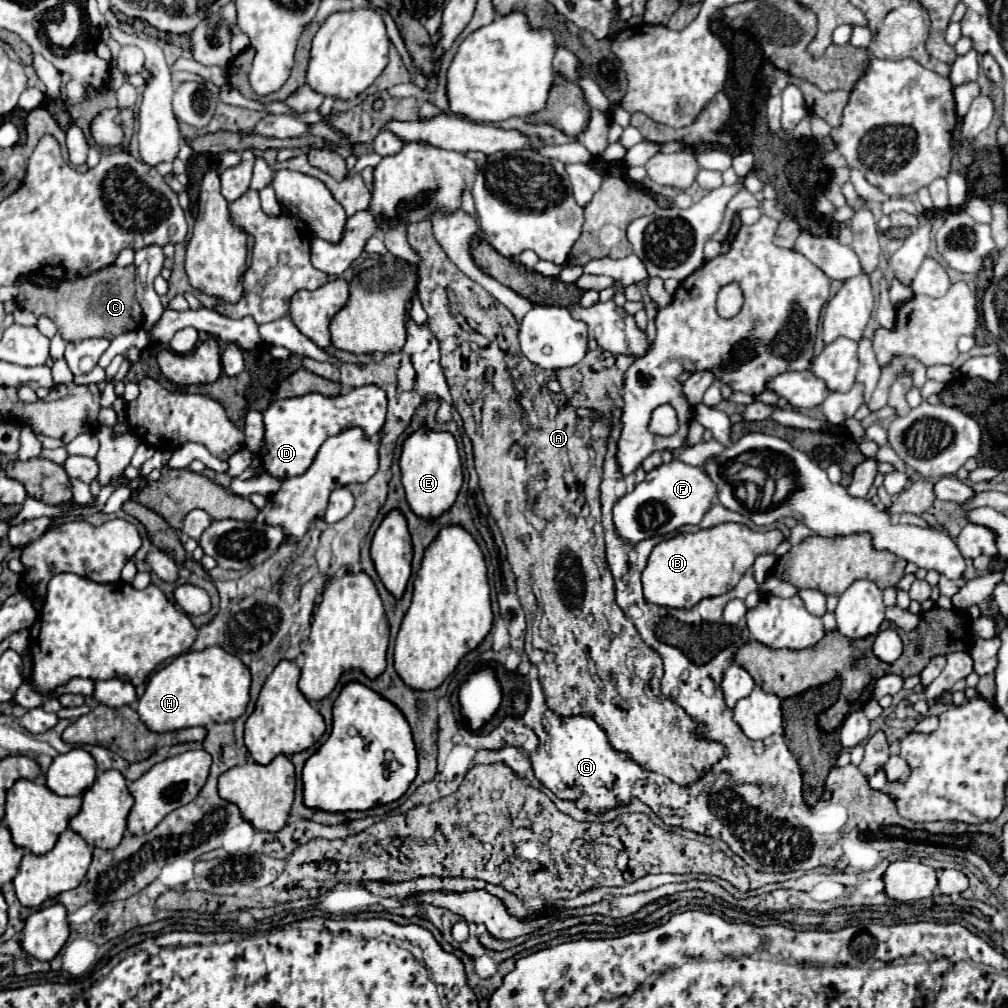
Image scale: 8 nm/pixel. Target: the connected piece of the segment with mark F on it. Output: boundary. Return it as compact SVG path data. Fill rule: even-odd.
M674 459L648 471L646 479L638 483L632 493L626 493L614 503L614 527L620 539L636 545L642 539L666 535L682 525L698 525L704 513L710 509L714 497L716 485L700 467L692 467Z

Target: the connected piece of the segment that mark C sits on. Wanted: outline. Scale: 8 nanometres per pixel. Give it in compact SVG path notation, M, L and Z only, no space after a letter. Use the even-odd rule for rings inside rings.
M108 265L90 275L80 275L76 279L62 281L60 287L36 287L30 283L22 283L18 287L16 303L22 309L32 311L36 317L50 317L60 335L70 343L80 343L90 337L116 337L120 333L128 333L142 325L142 309L136 301L134 287L136 269L134 265L116 267Z

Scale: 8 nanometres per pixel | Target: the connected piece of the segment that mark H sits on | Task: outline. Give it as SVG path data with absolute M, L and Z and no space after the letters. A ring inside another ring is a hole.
M214 645L204 651L188 651L150 677L138 701L138 715L142 723L156 733L234 721L246 711L250 683L250 669L222 647Z

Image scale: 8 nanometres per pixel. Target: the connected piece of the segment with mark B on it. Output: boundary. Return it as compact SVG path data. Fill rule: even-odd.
M722 523L722 525L710 527L710 529L700 529L696 533L682 533L682 535L676 535L672 539L666 539L666 541L658 543L652 549L648 565L642 571L644 597L650 603L656 603L656 605L662 605L662 607L688 609L688 607L696 605L700 599L704 599L704 597L714 597L714 595L728 593L740 581L740 577L754 565L754 559L758 555L774 553L774 549L782 541L784 541L784 535L782 535L780 529L760 533L760 531L748 529L746 525L740 525L740 523Z

